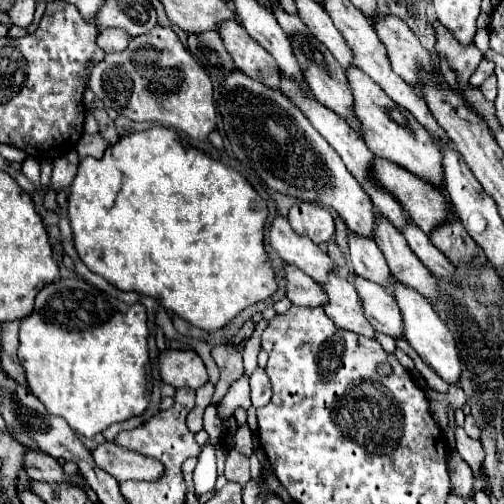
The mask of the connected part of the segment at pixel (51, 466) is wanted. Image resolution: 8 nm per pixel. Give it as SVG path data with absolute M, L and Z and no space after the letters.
M26 449L24 453L24 471L28 473L30 479L38 479L38 481L46 481L46 483L60 483L60 481L68 481L68 483L78 483L80 485L80 477L66 477L62 473L60 463L48 455L42 453L38 449Z

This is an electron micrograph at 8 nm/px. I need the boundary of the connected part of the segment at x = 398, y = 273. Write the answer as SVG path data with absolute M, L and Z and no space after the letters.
M378 213L376 225L374 225L374 241L378 249L384 253L386 263L392 271L392 275L412 289L416 289L420 295L424 295L430 301L436 301L436 283L428 269L424 269L422 261L412 253L402 233Z

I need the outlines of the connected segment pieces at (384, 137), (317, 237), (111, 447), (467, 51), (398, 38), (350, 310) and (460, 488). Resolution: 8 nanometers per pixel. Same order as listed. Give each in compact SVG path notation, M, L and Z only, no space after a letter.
M356 67L346 69L348 87L354 95L352 111L358 121L358 133L368 145L368 149L382 159L388 159L392 163L398 163L400 167L408 169L410 173L422 177L424 181L440 181L444 185L444 177L440 177L440 151L436 145L432 145L432 137L428 137L428 131L414 119L410 111L394 103L380 85L376 85L366 73L362 73Z
M296 203L288 213L288 221L298 235L310 237L316 245L334 235L334 219L330 211L318 203Z
M102 443L92 451L92 459L100 469L110 473L116 481L154 481L164 473L158 461L148 457L140 457L136 453L128 453L128 449L120 449L114 443Z
M432 21L430 25L432 25L434 37L436 37L436 45L434 45L436 57L446 59L450 69L460 79L460 87L468 85L468 77L474 73L474 69L482 61L482 53L476 49L474 43L462 47L458 43L458 39L452 35L452 31L448 31L440 21Z
M376 15L370 19L378 39L384 43L390 67L410 85L416 85L416 69L422 65L424 69L436 69L436 63L426 51L416 35L408 29L408 25L394 15Z
M330 271L328 281L320 287L328 295L328 303L322 305L324 313L334 321L336 327L342 327L366 337L374 335L374 329L364 317L356 291L352 289L352 283L348 279L342 279L334 271Z
M452 451L448 457L448 467L450 467L450 481L452 481L452 495L462 497L464 501L472 499L474 491L474 475L470 465L456 453Z

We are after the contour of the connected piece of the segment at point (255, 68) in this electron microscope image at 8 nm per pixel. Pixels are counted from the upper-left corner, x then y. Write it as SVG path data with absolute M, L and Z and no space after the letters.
M234 19L220 21L216 31L218 31L226 51L232 55L234 65L240 71L244 71L248 77L252 77L272 89L274 87L278 89L276 61L272 61L272 55L266 49L262 49L238 21L234 21Z

